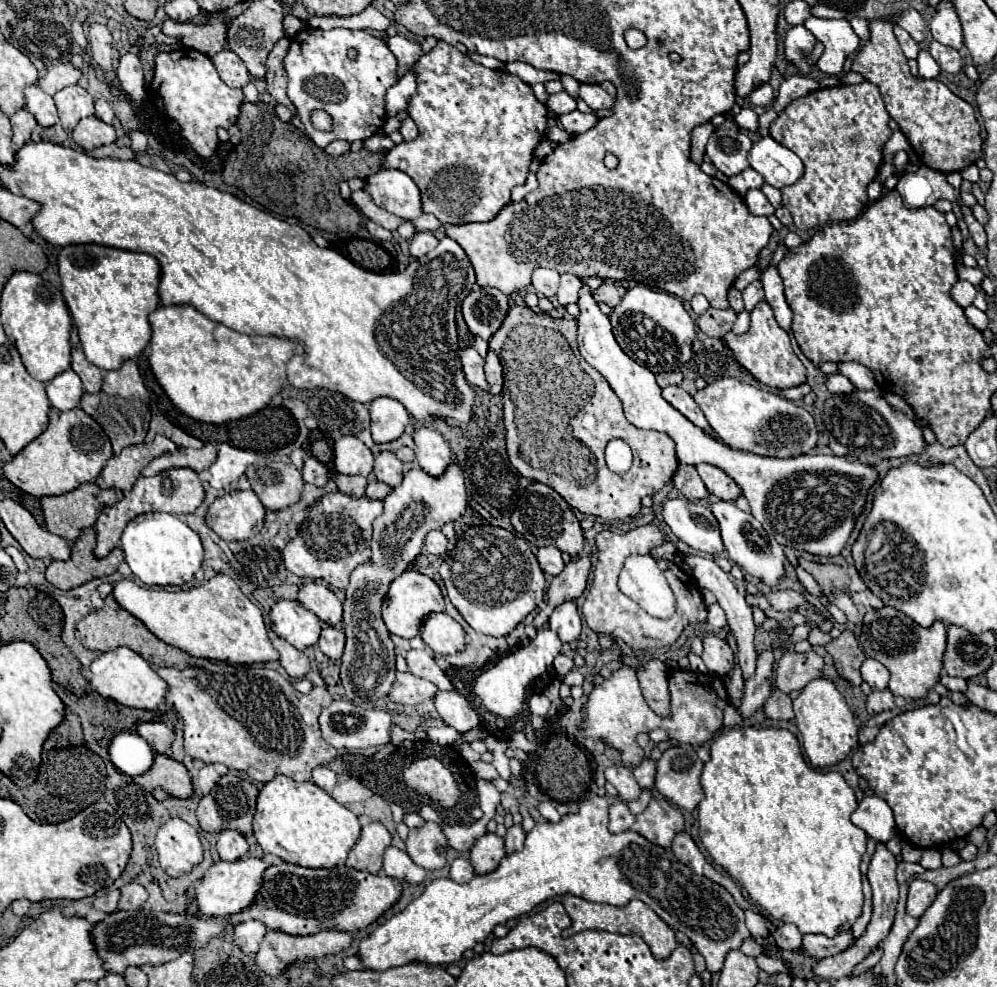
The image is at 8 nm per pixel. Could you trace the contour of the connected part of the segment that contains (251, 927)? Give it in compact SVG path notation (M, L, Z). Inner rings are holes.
M239 922L235 924L235 944L249 956L253 956L259 948L259 942L263 940L267 928L263 926L263 922Z

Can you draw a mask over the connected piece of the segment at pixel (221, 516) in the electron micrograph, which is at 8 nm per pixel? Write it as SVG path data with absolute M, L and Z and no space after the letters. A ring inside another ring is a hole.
M235 490L217 498L207 510L207 526L227 542L253 538L265 520L265 506L253 490Z

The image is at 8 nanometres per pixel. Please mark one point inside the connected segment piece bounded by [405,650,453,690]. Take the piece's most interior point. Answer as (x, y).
(420, 663)

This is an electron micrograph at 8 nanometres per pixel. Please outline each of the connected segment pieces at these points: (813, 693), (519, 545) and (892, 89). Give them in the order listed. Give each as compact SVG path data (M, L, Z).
M827 678L811 680L803 692L793 700L797 728L803 734L805 754L815 768L833 766L843 760L853 746L857 746L857 726L855 716L847 706L845 696L837 690L837 686Z
M499 526L469 528L443 560L439 574L449 600L479 634L507 636L543 600L545 576L529 544Z
M885 16L871 20L871 38L853 60L851 70L873 82L885 102L887 112L897 120L901 132L907 136L919 160L943 174L961 172L981 158L981 128L975 118L973 106L955 96L941 80L915 78L909 70L907 58L893 34L893 22L897 16Z

